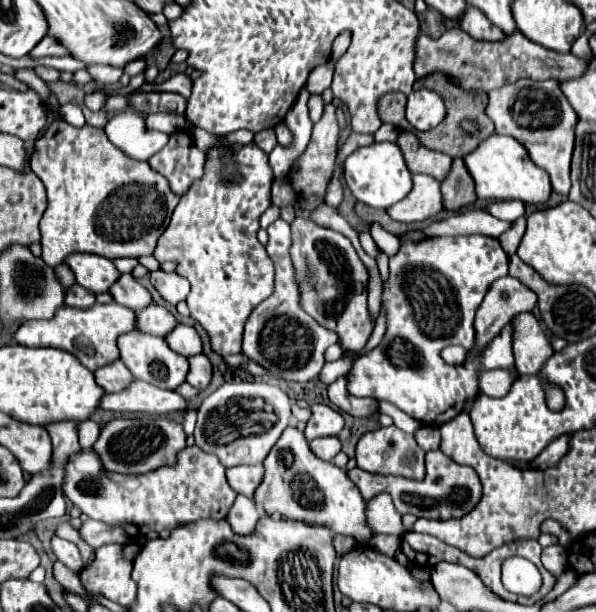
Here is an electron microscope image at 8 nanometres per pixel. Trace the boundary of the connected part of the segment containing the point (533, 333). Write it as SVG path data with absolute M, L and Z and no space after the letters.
M521 313L513 319L513 355L521 375L541 375L543 365L555 353L545 331L533 313Z

